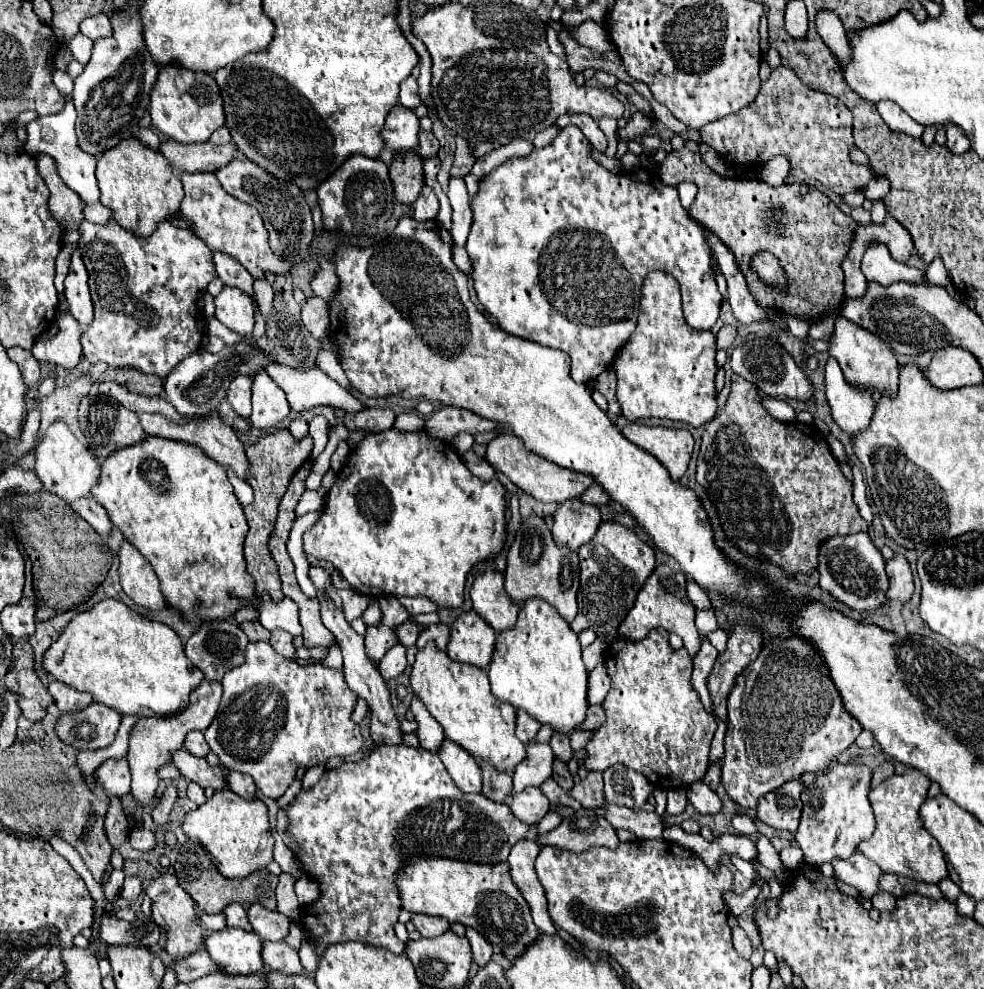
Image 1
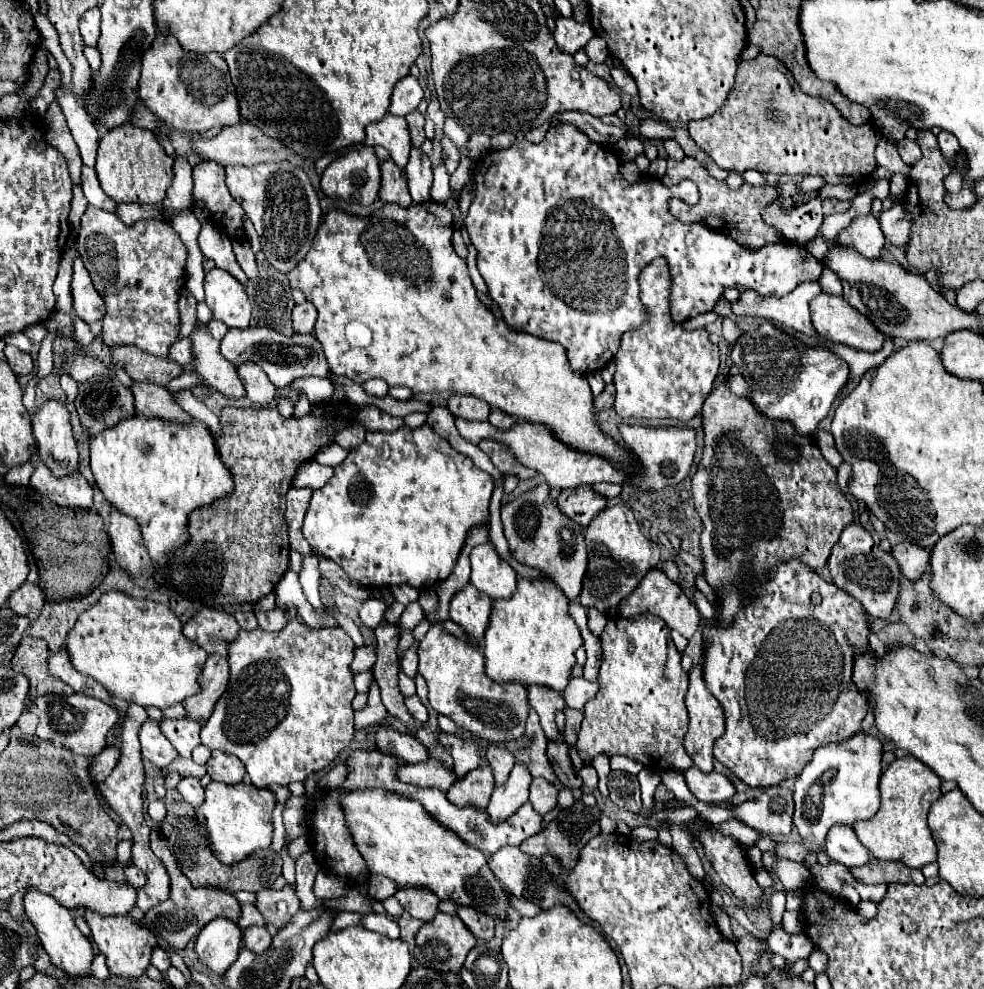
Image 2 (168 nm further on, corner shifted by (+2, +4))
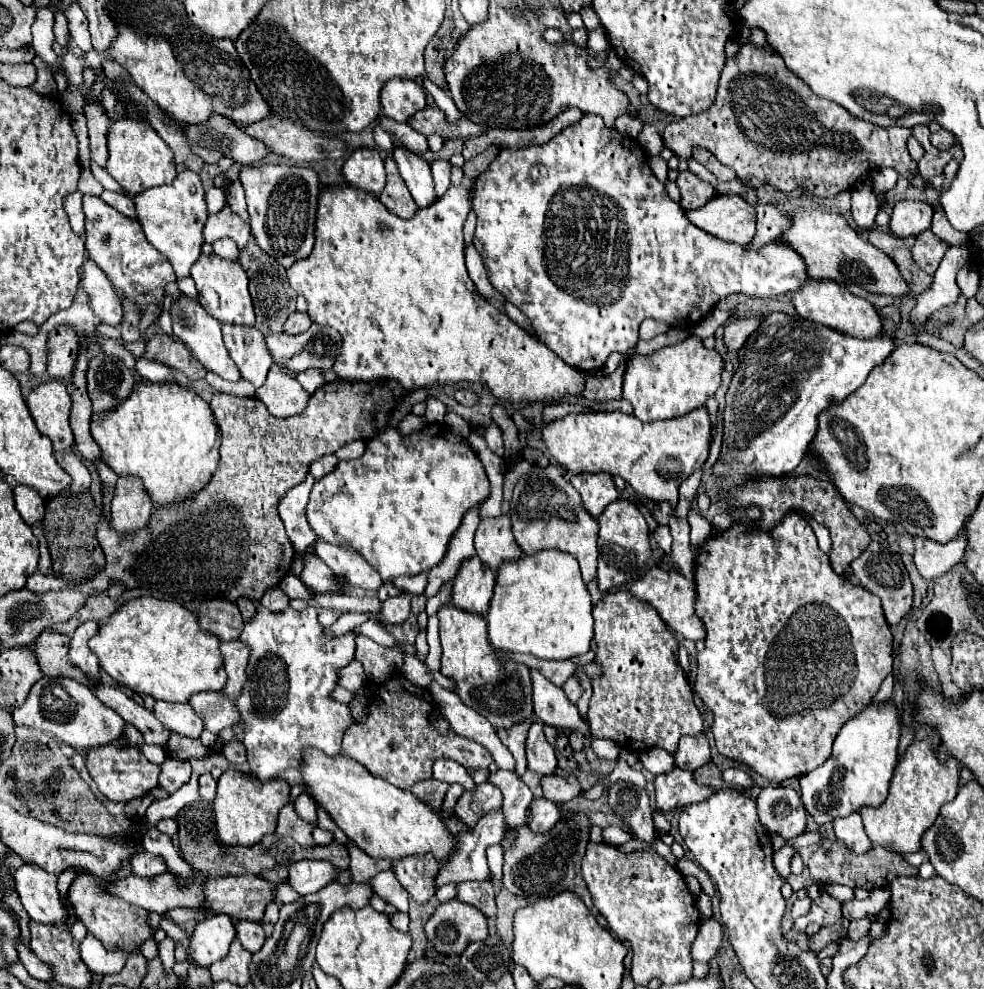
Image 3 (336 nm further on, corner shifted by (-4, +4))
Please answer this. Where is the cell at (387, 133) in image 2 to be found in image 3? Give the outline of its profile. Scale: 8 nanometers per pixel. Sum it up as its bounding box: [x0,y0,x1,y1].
[394,139,438,209]

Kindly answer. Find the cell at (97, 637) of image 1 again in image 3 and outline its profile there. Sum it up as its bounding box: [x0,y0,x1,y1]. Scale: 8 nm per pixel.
[90,597,226,703]

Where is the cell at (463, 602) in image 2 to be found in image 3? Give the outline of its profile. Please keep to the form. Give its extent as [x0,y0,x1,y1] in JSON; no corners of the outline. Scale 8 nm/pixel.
[452,555,494,615]

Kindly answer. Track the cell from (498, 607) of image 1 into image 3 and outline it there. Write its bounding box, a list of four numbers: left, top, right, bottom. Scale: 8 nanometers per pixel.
[474,515,522,571]

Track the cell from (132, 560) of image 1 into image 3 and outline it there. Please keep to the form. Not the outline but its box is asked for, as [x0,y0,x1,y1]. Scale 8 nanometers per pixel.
[110,475,152,533]

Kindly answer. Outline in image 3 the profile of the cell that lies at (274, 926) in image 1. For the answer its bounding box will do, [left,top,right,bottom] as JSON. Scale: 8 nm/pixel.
[290,859,340,895]

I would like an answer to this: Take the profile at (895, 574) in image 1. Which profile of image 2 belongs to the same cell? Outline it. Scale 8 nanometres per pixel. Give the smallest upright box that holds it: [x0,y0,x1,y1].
[892,543,930,581]

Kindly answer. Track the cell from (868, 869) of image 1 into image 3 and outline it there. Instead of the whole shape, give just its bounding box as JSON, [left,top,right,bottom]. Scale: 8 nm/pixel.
[834,813,872,853]

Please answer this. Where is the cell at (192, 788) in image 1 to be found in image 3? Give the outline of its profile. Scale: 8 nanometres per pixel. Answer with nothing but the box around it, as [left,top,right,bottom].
[200,773,216,801]

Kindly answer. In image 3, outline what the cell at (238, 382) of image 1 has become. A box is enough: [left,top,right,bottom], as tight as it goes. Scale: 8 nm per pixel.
[170,295,240,381]

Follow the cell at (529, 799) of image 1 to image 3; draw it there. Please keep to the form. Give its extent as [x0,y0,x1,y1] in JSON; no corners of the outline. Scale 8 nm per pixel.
[542,773,582,803]

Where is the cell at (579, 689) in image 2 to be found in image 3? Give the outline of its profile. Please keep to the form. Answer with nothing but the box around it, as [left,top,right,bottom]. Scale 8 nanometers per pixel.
[562,677,582,703]

